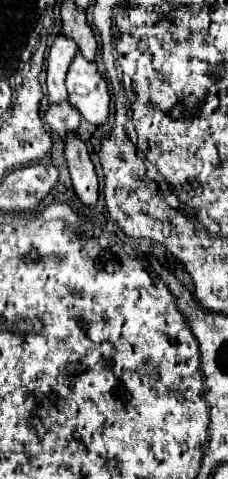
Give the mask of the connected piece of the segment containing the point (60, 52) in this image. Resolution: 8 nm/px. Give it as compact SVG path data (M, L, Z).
M59 34L47 58L47 96L49 102L53 104L67 100L65 76L75 54L77 54L77 46L73 44L73 40L65 40L65 36Z

